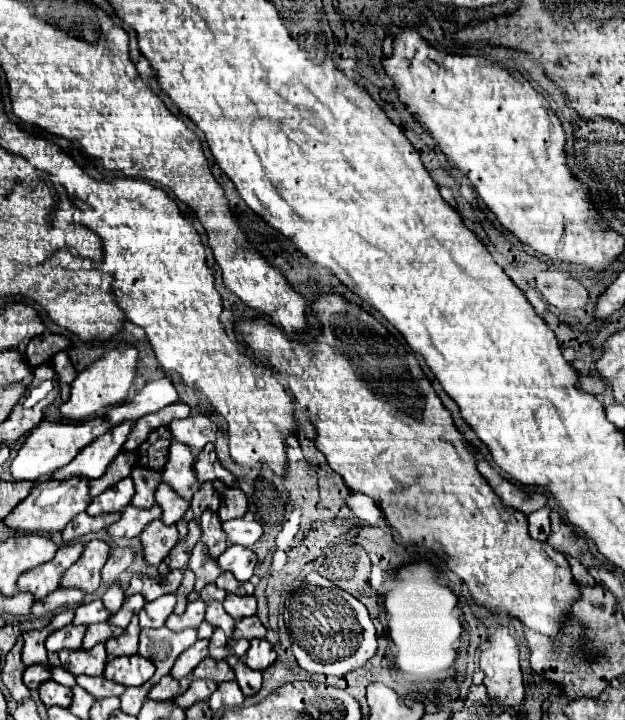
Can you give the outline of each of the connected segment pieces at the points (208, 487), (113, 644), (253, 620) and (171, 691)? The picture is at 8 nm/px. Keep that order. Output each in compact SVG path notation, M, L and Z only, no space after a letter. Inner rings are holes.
M205 482L195 494L193 494L193 500L191 500L191 506L189 510L185 512L185 516L177 522L177 530L181 536L187 536L187 524L191 520L197 520L207 508L211 510L219 510L219 504L221 504L221 496L219 492L213 488L213 482Z
M137 618L131 620L131 624L125 628L125 632L121 636L115 636L115 638L109 638L105 642L107 646L107 654L109 658L115 658L115 656L129 656L129 654L137 654L137 642L139 642L139 622Z
M247 616L247 618L241 618L235 626L235 632L233 632L233 638L239 640L239 638L247 638L247 640L253 640L253 638L265 638L265 626L261 624L261 620L257 616Z
M167 674L167 676L163 676L163 678L151 688L149 696L151 696L153 700L173 700L175 694L181 694L183 690L187 690L187 686L191 684L191 680L193 680L191 674L185 678L185 682L175 680L173 676Z

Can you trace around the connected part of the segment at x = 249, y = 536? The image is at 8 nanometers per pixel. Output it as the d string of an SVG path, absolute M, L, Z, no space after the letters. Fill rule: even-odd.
M235 518L229 522L223 522L223 530L227 534L229 544L253 546L263 536L261 522L249 520L249 518Z

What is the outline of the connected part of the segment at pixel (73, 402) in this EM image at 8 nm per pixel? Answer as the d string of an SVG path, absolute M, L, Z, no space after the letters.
M125 342L117 344L103 358L95 360L87 370L78 373L77 378L71 384L69 402L61 404L61 408L59 408L61 414L71 422L83 422L83 420L95 416L101 408L123 402L127 398L131 382L133 382L133 378L137 374L137 360L139 360L139 352L137 352L135 346L129 346Z

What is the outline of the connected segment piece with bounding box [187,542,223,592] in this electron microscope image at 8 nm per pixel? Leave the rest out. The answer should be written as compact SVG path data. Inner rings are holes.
M197 542L197 544L195 544L193 554L191 554L191 560L189 560L187 566L189 566L189 568L195 572L195 576L197 576L197 580L195 580L195 590L197 590L197 592L199 592L205 584L215 582L215 578L223 572L223 570L219 568L217 560L213 560L213 558L209 556L209 550L207 550L207 546L205 546L203 542Z

